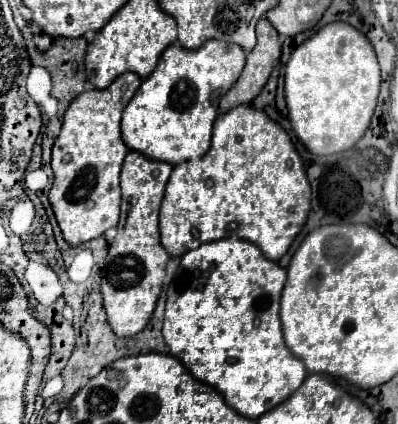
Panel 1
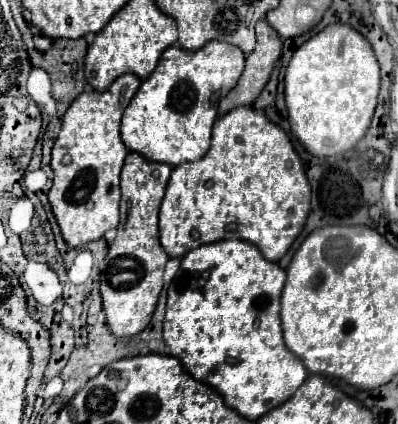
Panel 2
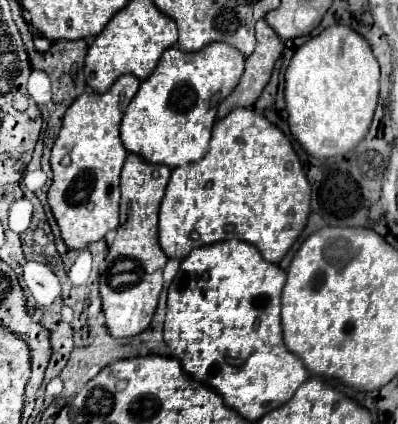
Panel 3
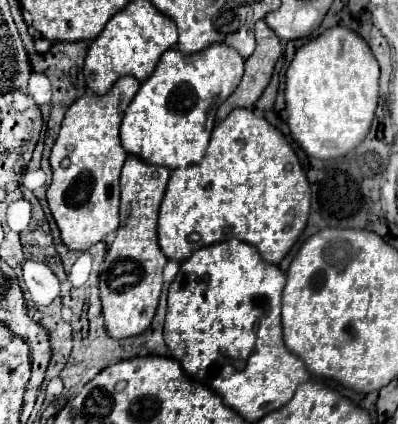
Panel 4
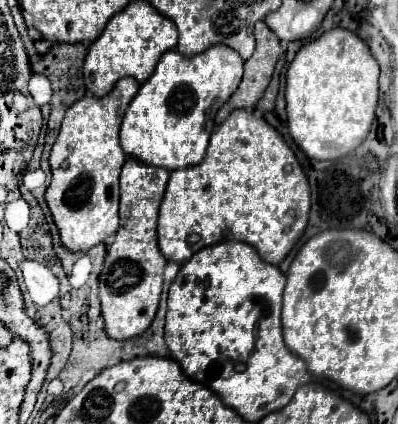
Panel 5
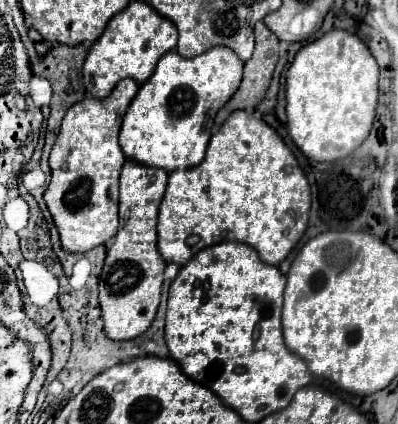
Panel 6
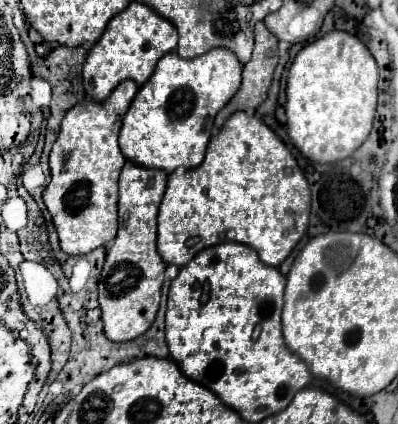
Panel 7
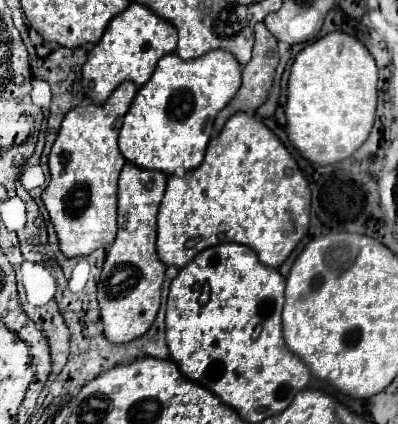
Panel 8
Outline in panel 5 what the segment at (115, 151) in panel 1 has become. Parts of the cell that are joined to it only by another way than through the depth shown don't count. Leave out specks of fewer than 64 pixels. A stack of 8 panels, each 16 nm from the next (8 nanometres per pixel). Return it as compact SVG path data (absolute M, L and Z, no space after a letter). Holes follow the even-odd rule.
M126 76L126 78L120 78L106 96L98 98L98 96L86 94L84 98L80 98L76 104L72 104L66 110L60 134L52 146L52 152L50 152L52 182L46 190L46 202L48 202L48 208L52 212L56 226L60 230L62 244L72 252L86 252L94 244L106 242L106 238L118 230L118 198L120 198L118 176L120 176L120 170L126 162L126 154L122 152L118 132L120 132L124 110L128 108L128 104L136 96L138 88L140 88L138 80Z

